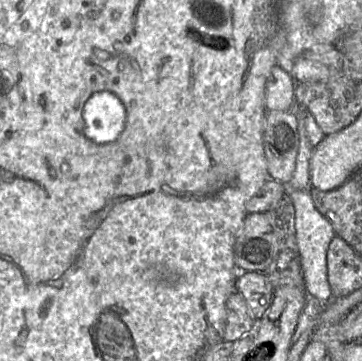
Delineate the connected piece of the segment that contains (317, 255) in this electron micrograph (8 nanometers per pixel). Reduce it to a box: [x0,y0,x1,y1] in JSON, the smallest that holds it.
[284,184,336,304]

